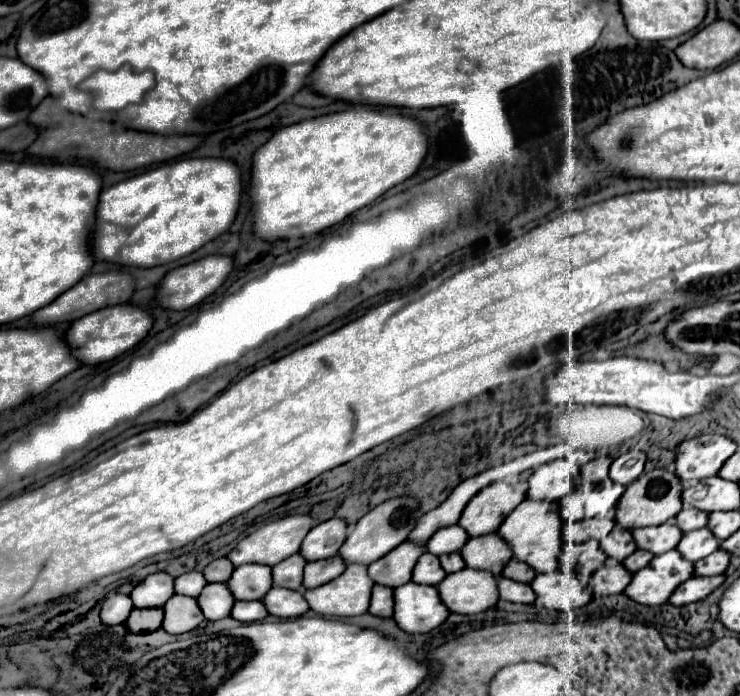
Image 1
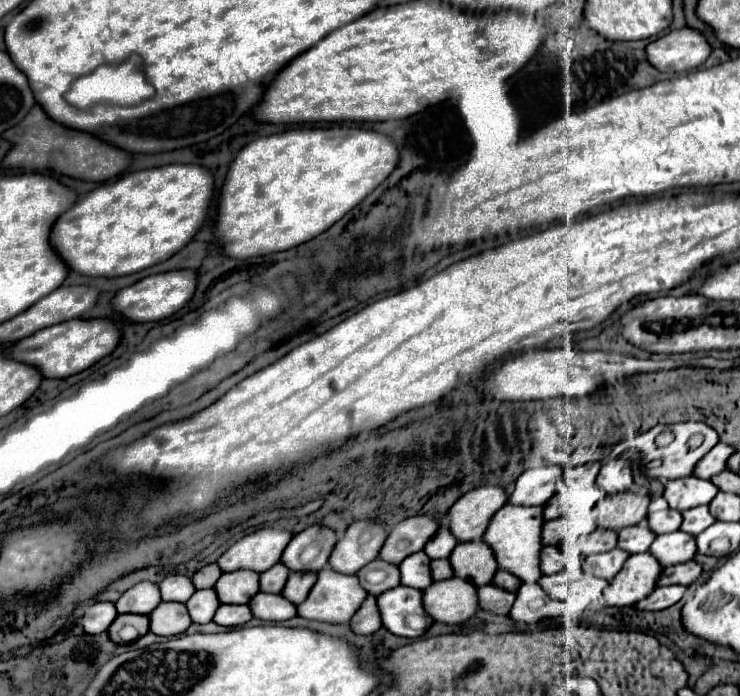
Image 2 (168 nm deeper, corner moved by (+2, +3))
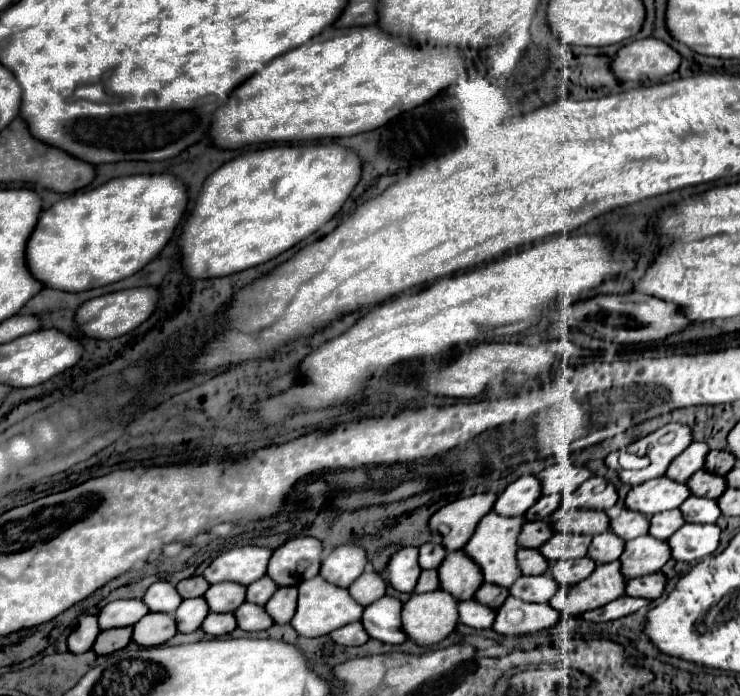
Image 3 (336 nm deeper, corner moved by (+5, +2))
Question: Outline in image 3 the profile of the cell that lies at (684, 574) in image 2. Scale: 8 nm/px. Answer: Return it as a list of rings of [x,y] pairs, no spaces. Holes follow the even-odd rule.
[[[664,572],[646,574],[646,576],[640,576],[640,578],[626,582],[626,594],[628,596],[640,596],[640,598],[650,598],[650,600],[660,598],[664,588],[666,588]]]

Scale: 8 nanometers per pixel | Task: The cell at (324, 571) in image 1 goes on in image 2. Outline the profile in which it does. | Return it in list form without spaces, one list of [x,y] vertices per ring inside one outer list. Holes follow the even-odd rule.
[[[291,573],[281,595],[287,601],[293,601],[293,605],[301,605],[301,601],[305,601],[315,581],[317,581],[317,573]]]

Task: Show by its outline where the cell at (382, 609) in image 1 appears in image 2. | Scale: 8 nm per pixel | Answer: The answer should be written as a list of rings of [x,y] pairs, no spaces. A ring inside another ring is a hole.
[[[367,595],[361,609],[351,619],[351,631],[355,635],[373,635],[381,627],[381,617],[377,611],[377,599],[373,595]]]

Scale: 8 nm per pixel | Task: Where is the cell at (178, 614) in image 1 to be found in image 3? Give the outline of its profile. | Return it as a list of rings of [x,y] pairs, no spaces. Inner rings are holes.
[[[150,612],[138,624],[134,624],[134,642],[140,646],[158,646],[168,642],[178,632],[176,618],[172,614]]]

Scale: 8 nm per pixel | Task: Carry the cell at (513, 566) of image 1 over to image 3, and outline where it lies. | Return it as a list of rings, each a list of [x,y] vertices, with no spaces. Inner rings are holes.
[[[484,582],[484,584],[478,588],[478,592],[476,592],[474,598],[478,598],[478,602],[486,602],[490,608],[500,608],[502,602],[508,598],[508,594],[510,594],[508,588],[502,588],[502,586]]]

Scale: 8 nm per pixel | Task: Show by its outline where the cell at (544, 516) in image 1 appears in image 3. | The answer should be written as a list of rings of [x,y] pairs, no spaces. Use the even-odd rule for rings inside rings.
[[[490,512],[490,514],[486,514],[480,520],[474,536],[464,546],[464,552],[468,556],[472,556],[472,560],[480,566],[480,570],[484,570],[484,580],[486,582],[496,582],[500,586],[510,588],[522,576],[522,572],[518,568],[516,554],[520,550],[518,536],[520,536],[520,530],[522,530],[524,522],[526,522],[524,516],[510,516],[510,518],[506,518],[506,516],[500,516],[496,512]]]

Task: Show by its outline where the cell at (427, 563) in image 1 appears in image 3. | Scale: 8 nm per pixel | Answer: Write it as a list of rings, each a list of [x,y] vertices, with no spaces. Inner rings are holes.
[[[406,546],[394,554],[392,562],[388,562],[388,582],[390,582],[390,568],[392,568],[392,586],[398,592],[414,594],[416,582],[420,578],[420,564],[418,564],[418,548]]]

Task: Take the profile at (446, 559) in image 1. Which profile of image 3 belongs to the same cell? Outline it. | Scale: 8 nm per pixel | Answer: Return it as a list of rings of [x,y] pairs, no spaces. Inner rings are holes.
[[[422,570],[416,592],[430,592],[430,590],[438,590],[438,588],[440,588],[438,572],[436,570]]]

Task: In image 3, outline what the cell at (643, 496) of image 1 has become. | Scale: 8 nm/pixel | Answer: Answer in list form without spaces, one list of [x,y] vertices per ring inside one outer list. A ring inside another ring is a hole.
[[[580,510],[576,514],[576,518],[564,520],[562,512],[554,512],[550,518],[550,524],[554,526],[556,532],[564,532],[564,534],[602,534],[610,528],[610,518],[606,516],[606,512],[602,510]]]

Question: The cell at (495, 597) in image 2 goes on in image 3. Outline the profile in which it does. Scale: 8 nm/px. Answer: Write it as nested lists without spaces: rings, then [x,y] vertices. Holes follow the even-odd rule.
[[[476,598],[460,602],[458,612],[460,612],[460,622],[464,622],[466,626],[472,626],[476,630],[490,628],[494,618],[496,618],[496,610],[482,604],[482,602],[478,602]]]

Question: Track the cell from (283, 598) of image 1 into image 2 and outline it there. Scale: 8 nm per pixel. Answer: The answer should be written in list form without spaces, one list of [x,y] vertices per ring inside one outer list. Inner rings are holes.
[[[257,593],[249,601],[249,607],[251,607],[253,617],[257,617],[261,621],[277,623],[277,621],[287,621],[297,615],[297,607],[293,603],[289,603],[281,595],[273,595],[273,593]]]

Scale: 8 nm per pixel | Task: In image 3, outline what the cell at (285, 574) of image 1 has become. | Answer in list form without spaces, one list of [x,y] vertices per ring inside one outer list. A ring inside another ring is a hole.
[[[262,576],[258,582],[252,582],[252,584],[248,586],[248,590],[246,590],[246,600],[264,606],[276,590],[278,590],[278,586],[274,584],[274,580],[268,578],[268,576]]]

